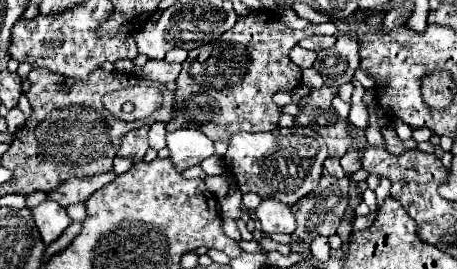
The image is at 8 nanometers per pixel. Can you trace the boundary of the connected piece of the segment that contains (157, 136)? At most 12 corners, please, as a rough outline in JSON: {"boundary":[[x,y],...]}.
{"boundary":[[153,123],[149,145],[159,151],[165,147],[165,123]]}

